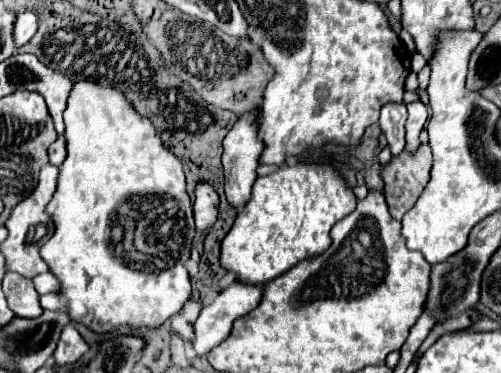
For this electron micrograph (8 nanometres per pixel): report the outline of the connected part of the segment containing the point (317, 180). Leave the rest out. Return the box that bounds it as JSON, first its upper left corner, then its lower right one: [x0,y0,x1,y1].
[221,165,357,285]

